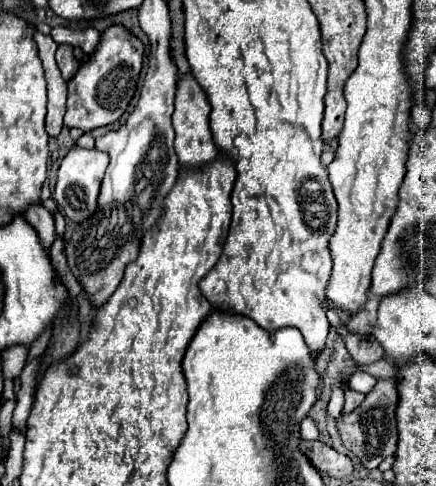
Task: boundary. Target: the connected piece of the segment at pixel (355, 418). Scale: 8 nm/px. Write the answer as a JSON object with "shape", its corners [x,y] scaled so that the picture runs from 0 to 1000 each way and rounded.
{"shape":[[[904,778],[867,782],[858,802],[849,811],[839,811],[830,835],[821,835],[821,844],[812,844],[807,852],[784,852],[784,864],[775,872],[784,909],[794,914],[798,926],[807,926],[812,938],[826,942],[826,951],[839,963],[867,963],[867,955],[881,942],[904,938],[904,930],[908,930],[908,914],[913,914],[908,840],[913,840],[913,819],[917,819],[908,794],[913,794],[913,786]]]}

